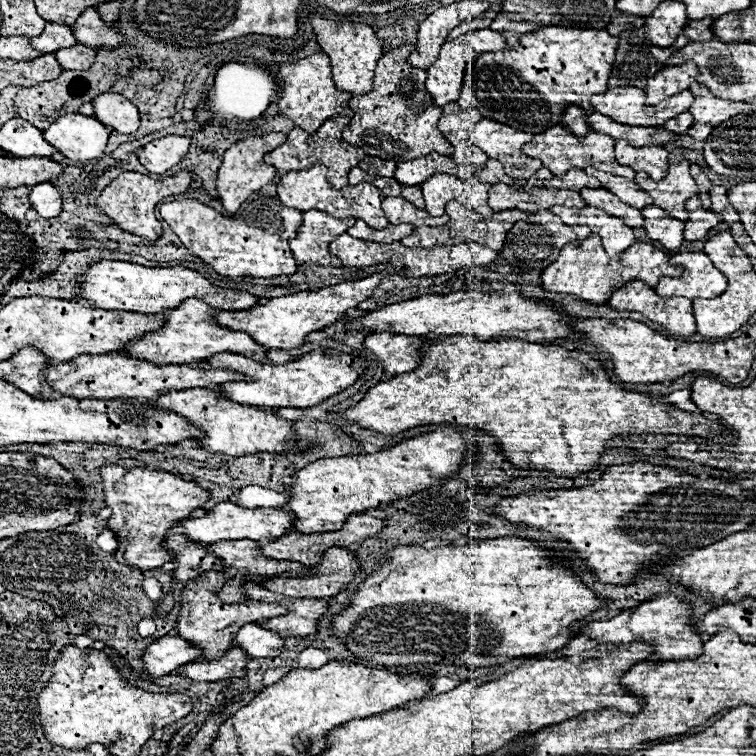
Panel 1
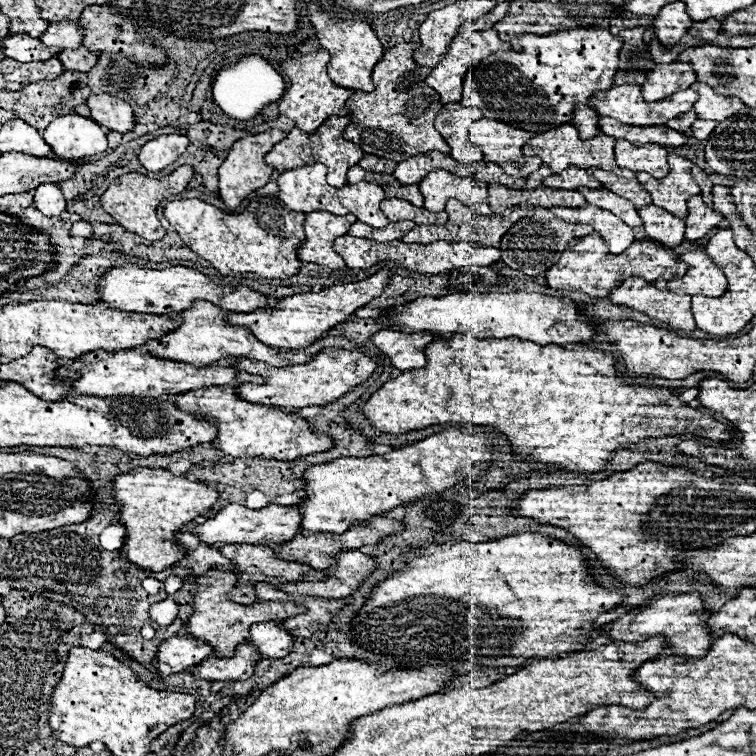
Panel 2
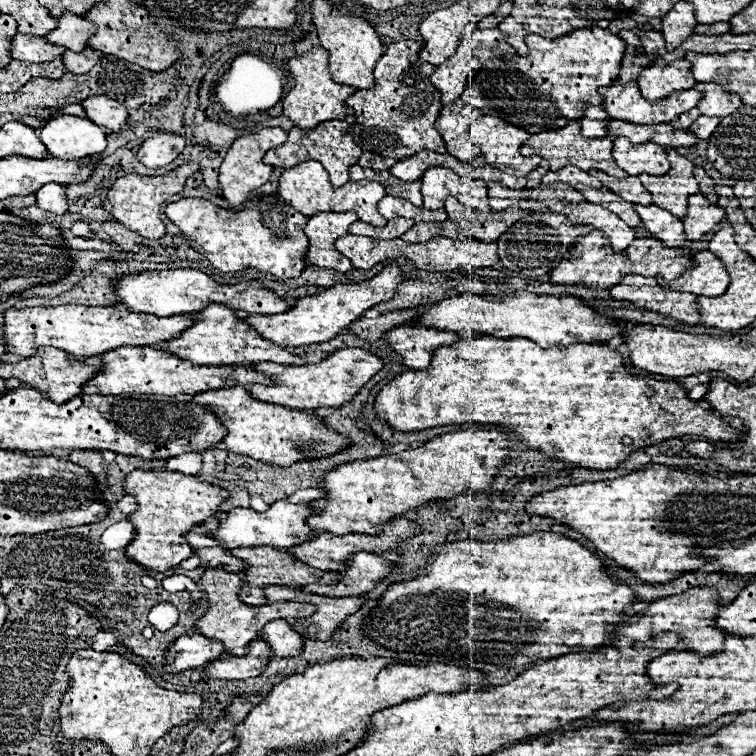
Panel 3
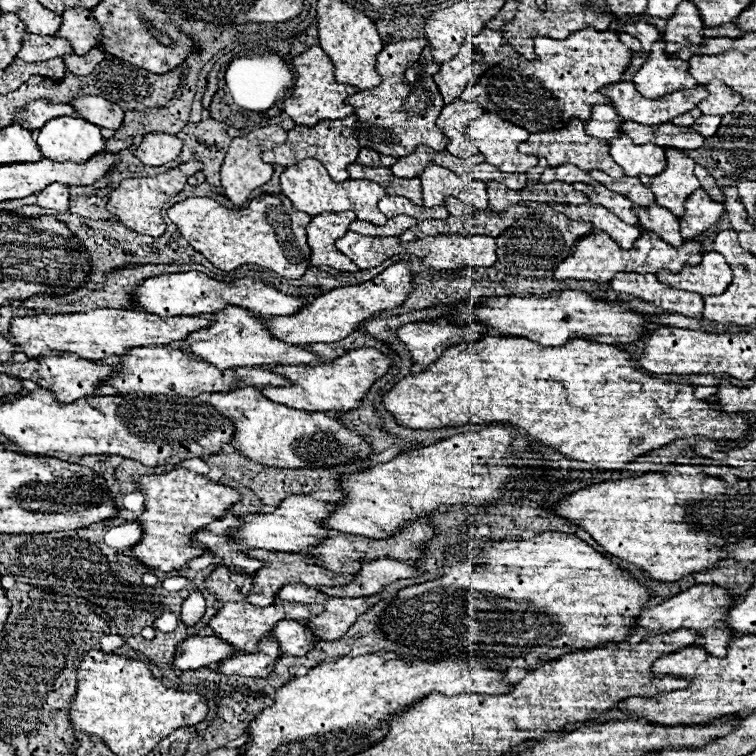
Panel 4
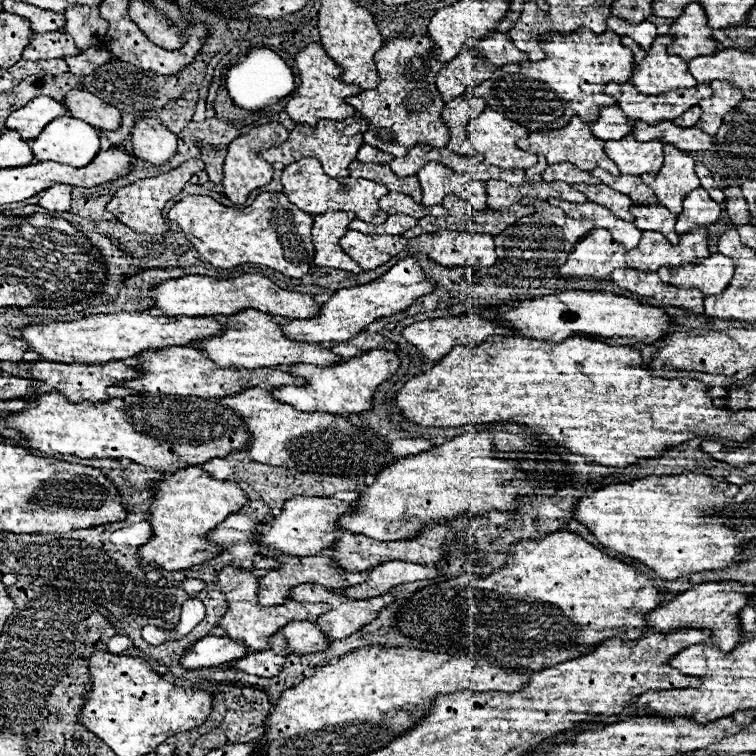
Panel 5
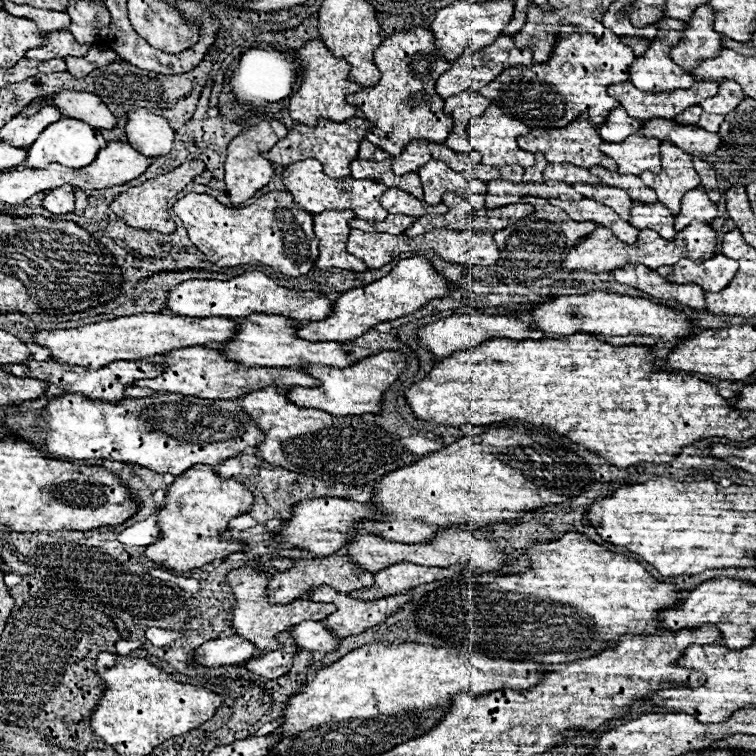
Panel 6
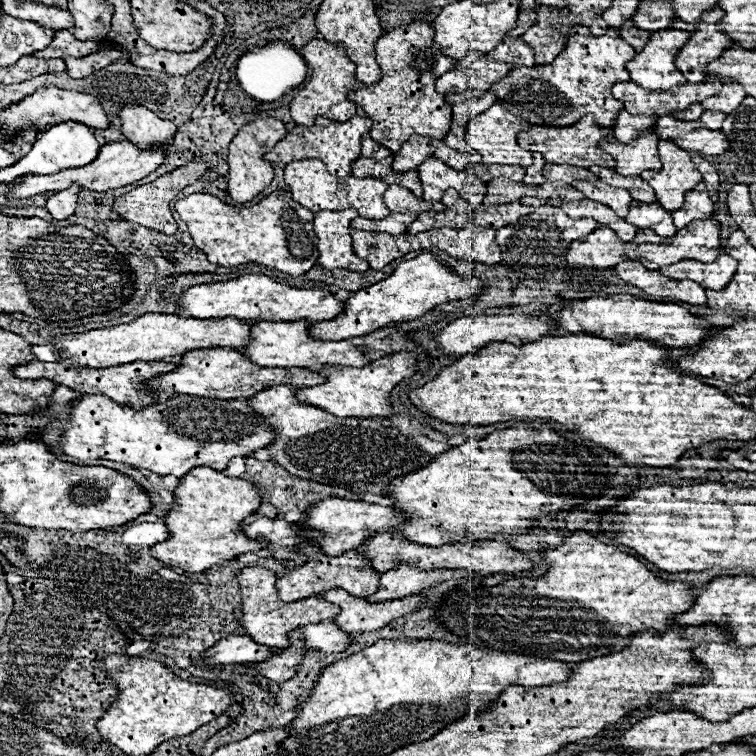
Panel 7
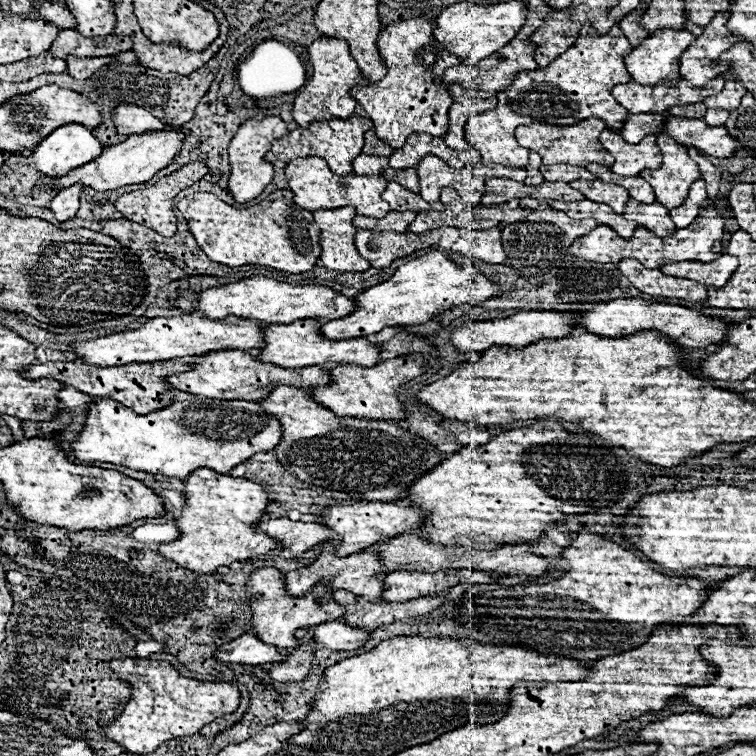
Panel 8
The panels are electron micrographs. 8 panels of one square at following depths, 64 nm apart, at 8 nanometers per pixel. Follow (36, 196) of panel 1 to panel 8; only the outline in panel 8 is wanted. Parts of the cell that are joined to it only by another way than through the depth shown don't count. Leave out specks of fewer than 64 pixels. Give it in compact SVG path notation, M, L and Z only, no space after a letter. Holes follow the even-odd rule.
M74 184L70 188L60 190L52 202L50 202L50 210L54 212L56 220L66 222L70 218L76 216L78 212L78 202L80 202L80 194L82 194L82 184Z

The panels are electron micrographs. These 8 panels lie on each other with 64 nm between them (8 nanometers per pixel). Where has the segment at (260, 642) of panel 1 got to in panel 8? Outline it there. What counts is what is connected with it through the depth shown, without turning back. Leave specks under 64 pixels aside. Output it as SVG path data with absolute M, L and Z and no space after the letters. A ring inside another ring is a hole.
M324 622L320 626L310 628L312 640L316 642L316 648L326 648L326 650L356 650L364 646L368 632L362 628L350 628L344 622Z

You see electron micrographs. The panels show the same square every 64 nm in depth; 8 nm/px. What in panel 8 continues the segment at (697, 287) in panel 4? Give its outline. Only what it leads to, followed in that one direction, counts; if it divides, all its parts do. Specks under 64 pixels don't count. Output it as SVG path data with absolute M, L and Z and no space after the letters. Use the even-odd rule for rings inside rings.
M722 254L718 260L714 262L684 262L684 264L666 264L662 268L664 274L668 276L676 276L676 278L686 278L686 280L694 280L706 286L724 286L732 272L736 272L738 268L738 260L730 254Z

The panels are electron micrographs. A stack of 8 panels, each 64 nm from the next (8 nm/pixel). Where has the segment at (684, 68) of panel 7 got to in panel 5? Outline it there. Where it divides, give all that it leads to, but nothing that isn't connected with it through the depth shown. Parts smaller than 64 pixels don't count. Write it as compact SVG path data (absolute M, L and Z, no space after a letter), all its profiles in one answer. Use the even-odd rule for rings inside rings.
M696 2L682 10L682 14L670 26L668 34L674 38L672 46L668 46L668 52L682 56L686 62L694 56L716 54L712 28L706 24L706 14Z

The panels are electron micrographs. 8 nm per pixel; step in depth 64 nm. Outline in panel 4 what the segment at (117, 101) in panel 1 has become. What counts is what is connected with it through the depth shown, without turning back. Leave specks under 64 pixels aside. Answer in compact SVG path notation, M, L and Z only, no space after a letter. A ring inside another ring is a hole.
M80 96L80 98L72 100L70 104L76 108L76 112L84 120L88 120L100 128L118 130L124 120L124 110L118 104L110 104L108 100L104 100L100 96Z

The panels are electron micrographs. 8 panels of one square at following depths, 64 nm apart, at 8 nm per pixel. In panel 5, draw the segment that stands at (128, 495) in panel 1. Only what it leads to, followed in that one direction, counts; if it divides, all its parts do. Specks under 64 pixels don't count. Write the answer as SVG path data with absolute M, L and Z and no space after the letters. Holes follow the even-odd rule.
M198 466L182 468L170 478L158 480L154 486L150 486L150 492L152 504L146 520L152 526L152 536L146 544L138 548L138 556L166 572L186 570L218 556L222 548L208 542L206 534L214 530L218 522L226 520L230 514L238 512L248 502L248 498L236 484L214 480Z

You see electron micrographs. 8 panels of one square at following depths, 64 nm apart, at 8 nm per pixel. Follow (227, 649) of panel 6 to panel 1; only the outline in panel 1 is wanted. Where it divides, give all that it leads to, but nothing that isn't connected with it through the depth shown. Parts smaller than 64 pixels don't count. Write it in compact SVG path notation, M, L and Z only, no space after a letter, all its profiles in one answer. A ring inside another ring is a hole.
M162 636L148 644L144 650L144 674L148 676L168 676L174 670L182 668L188 662L196 662L200 658L200 650L178 636Z

